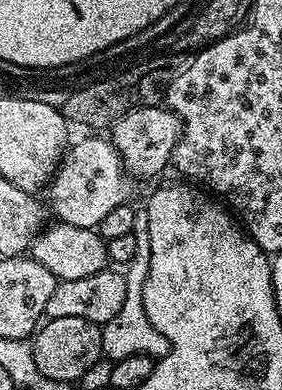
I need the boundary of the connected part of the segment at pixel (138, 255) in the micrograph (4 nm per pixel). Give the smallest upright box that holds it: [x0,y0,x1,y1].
[102,207,169,361]

